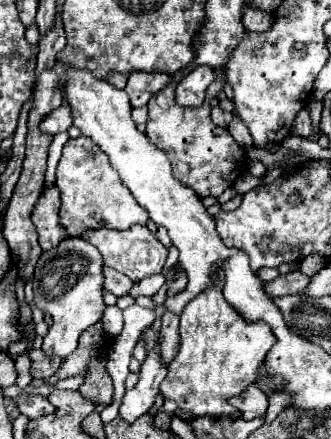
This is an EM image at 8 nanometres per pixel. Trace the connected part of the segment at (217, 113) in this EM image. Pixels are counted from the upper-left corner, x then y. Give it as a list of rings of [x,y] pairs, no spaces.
[[[216,106],[211,109],[211,118],[217,126],[227,128],[232,121],[233,115],[229,112],[224,112],[219,106]]]

